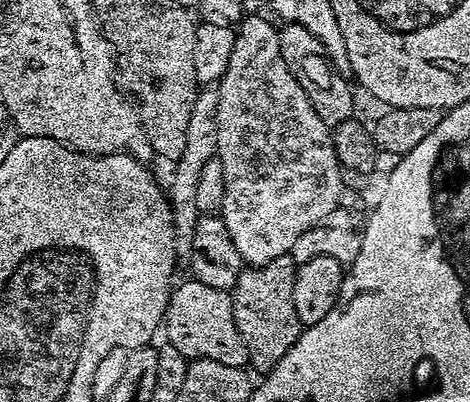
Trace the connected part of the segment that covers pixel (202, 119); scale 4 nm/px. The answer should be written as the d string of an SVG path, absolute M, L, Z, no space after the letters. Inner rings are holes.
M204 86L200 89L197 100L193 104L193 112L189 116L189 129L185 132L185 152L173 163L175 170L171 174L171 187L166 187L167 200L171 204L171 223L173 224L173 240L175 256L179 260L191 257L193 248L193 232L197 228L197 220L201 216L197 208L197 179L201 176L201 168L217 154L217 104L219 103L219 87Z

